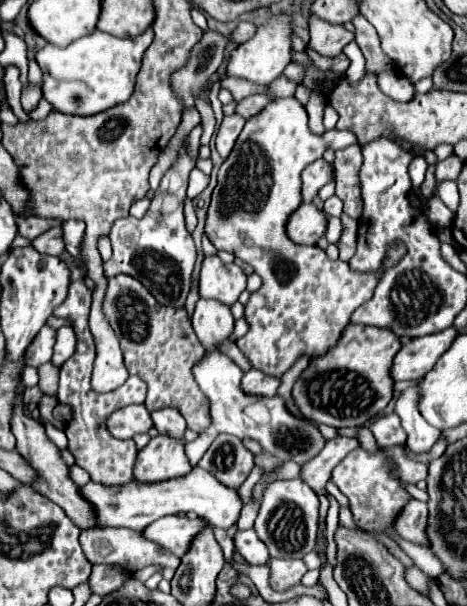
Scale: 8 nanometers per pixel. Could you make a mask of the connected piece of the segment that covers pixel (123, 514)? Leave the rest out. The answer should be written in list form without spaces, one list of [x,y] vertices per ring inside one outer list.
[[[194,468],[190,474],[182,478],[174,478],[170,482],[158,482],[158,484],[130,482],[124,486],[102,486],[96,482],[88,482],[82,488],[82,494],[90,504],[94,504],[98,524],[102,528],[122,526],[130,530],[144,530],[146,526],[150,526],[154,520],[162,516],[196,512],[208,524],[228,530],[230,526],[236,526],[242,510],[242,500],[238,496],[238,490],[230,490],[228,486],[222,486],[222,482],[218,482],[210,472],[202,468]]]

